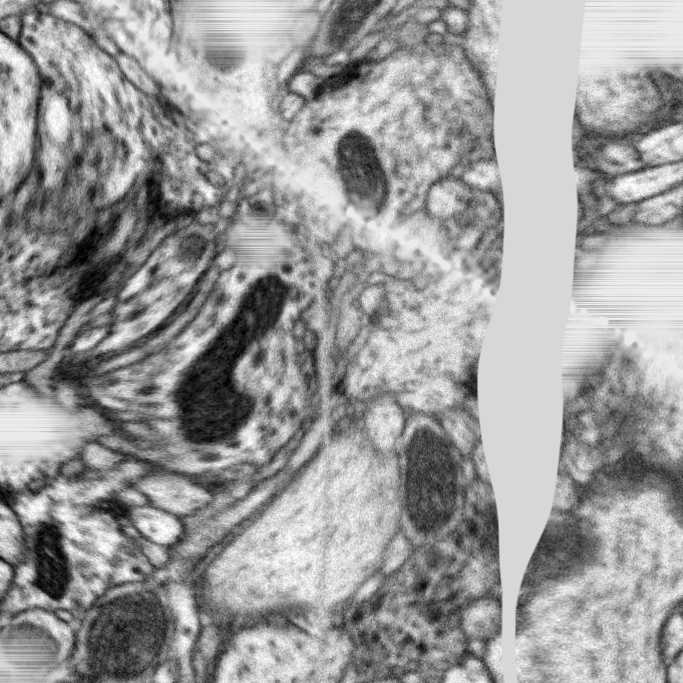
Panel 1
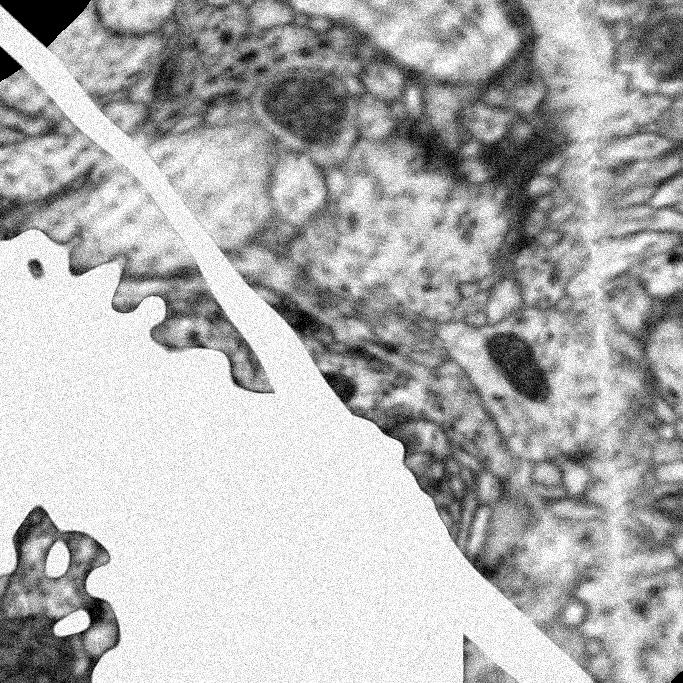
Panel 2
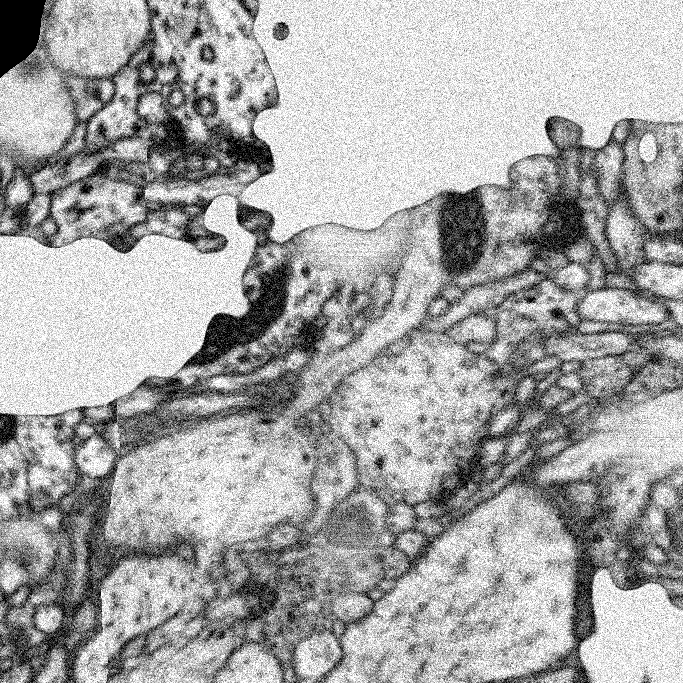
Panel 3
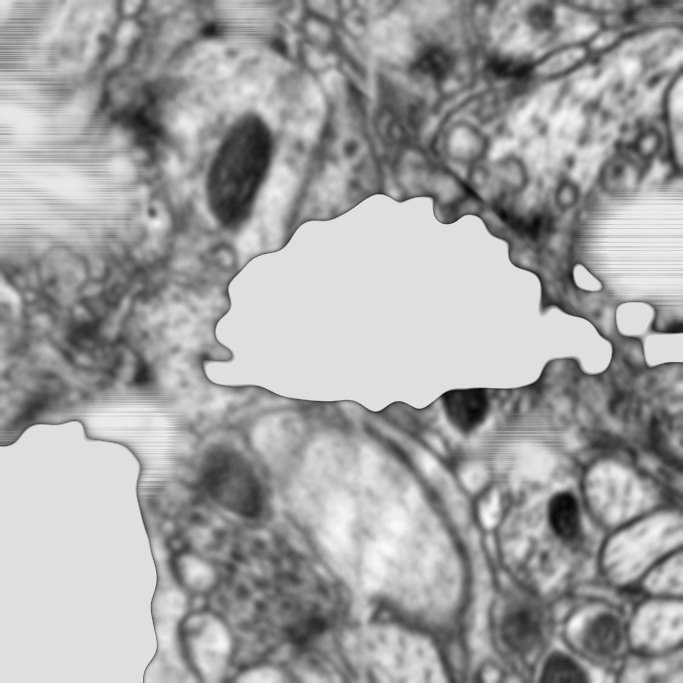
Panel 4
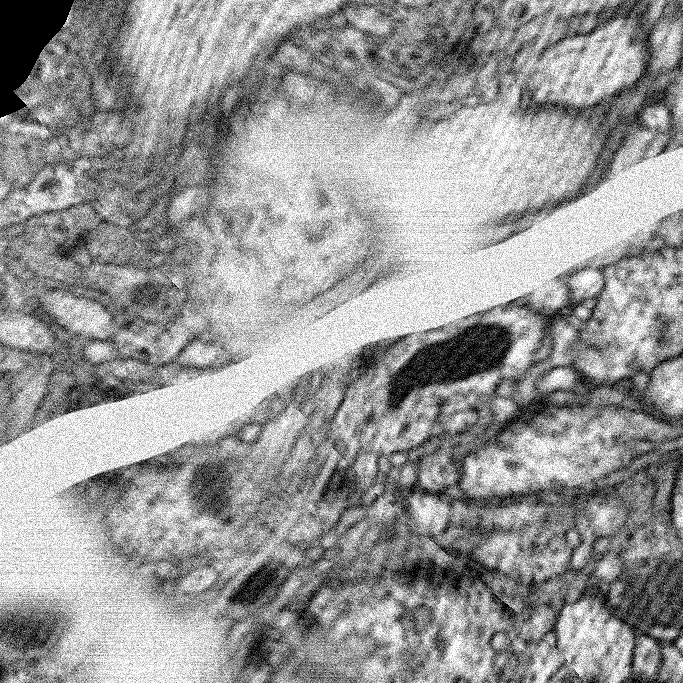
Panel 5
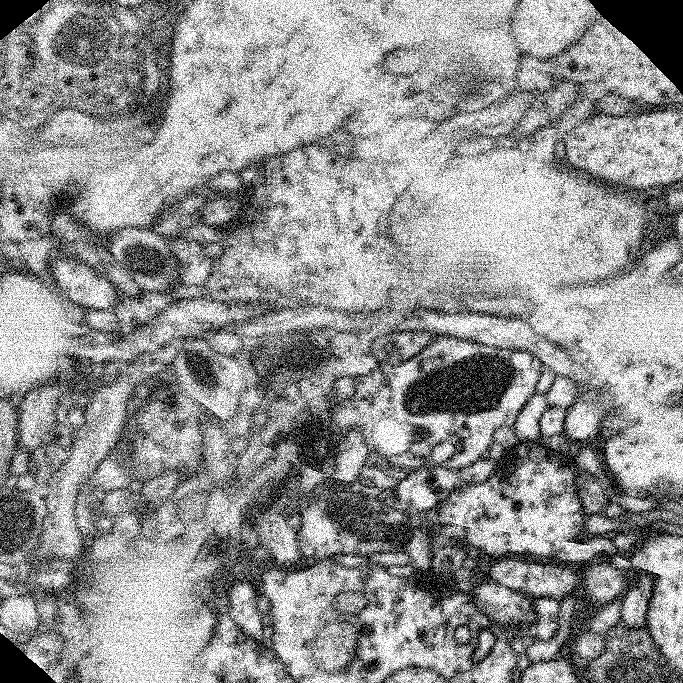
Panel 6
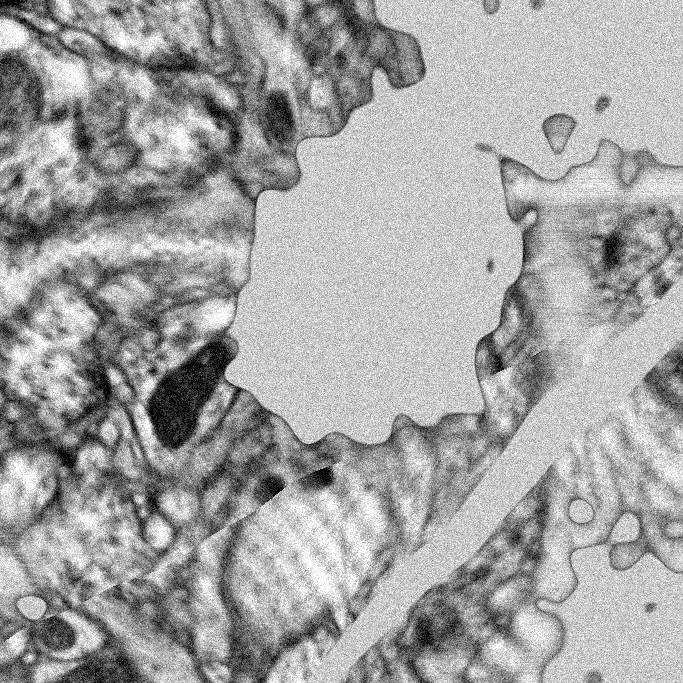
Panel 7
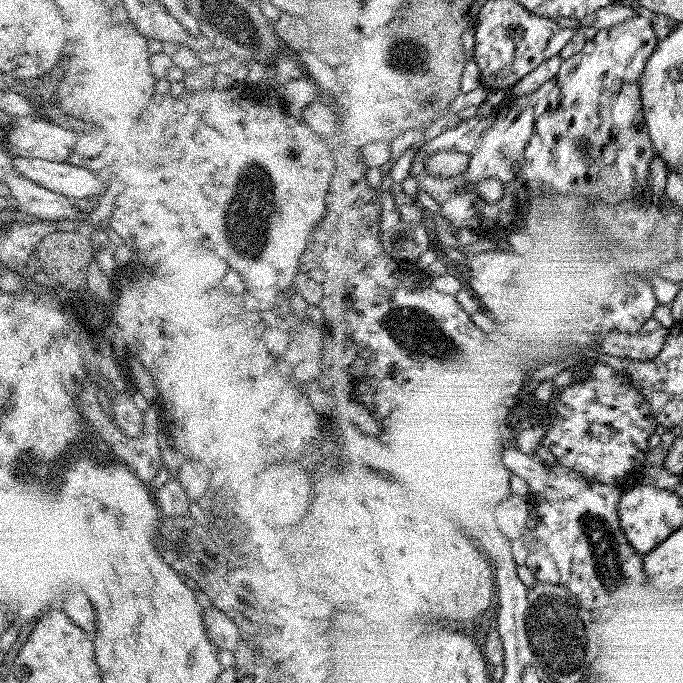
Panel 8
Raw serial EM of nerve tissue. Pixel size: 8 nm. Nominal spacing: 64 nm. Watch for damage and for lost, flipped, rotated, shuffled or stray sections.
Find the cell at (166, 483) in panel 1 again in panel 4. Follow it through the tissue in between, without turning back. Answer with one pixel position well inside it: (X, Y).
(474, 476)

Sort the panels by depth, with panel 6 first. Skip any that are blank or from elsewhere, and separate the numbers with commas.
6, 7, 5, 3, 4, 2, 8, 1

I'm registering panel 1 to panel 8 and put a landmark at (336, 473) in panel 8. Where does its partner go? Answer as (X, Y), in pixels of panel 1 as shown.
(343, 437)

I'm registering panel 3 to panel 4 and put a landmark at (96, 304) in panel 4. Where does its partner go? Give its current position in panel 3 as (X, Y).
(558, 393)

